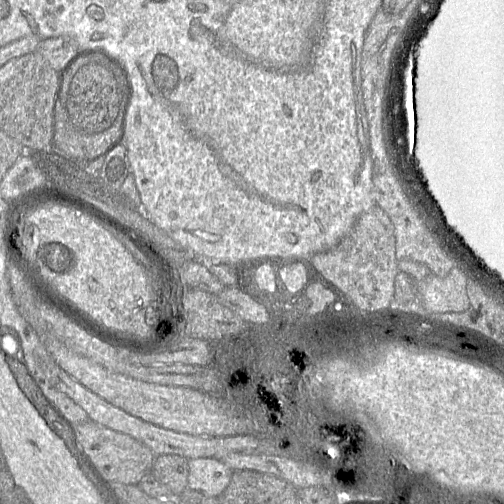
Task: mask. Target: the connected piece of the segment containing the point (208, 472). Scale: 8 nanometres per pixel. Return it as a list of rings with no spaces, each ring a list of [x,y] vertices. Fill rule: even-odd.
[[[209,458],[188,460],[187,487],[209,497],[219,497],[233,471],[222,461]]]

